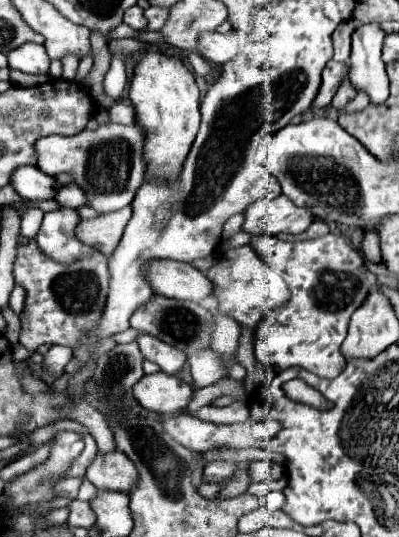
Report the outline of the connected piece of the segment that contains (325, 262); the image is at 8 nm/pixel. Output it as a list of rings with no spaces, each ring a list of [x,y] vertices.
[[[328,234],[316,240],[278,240],[276,236],[258,236],[250,240],[250,246],[290,288],[288,302],[270,308],[254,334],[256,360],[272,372],[300,366],[320,378],[336,378],[346,364],[340,344],[346,338],[348,320],[368,292],[378,286],[376,276],[364,266],[360,252],[338,234]]]

